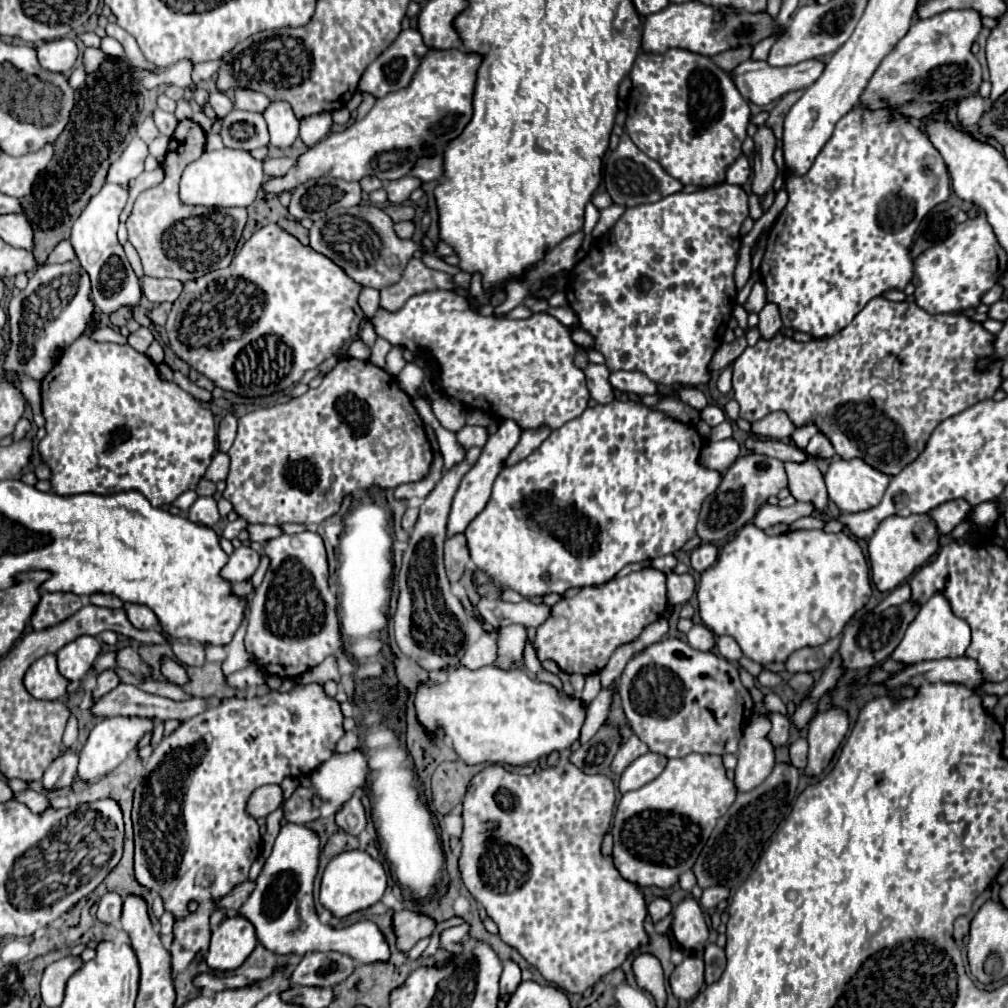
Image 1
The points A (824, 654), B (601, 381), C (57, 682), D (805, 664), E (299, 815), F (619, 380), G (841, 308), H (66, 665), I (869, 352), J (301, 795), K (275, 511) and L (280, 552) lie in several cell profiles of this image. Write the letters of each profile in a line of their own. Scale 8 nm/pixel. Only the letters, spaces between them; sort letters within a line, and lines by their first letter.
A D
B
C
E J
F
G
H
I
K
L

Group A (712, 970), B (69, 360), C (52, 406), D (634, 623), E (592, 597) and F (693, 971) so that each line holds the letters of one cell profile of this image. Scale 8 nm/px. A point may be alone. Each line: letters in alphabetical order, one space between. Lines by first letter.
A
B C
D E
F

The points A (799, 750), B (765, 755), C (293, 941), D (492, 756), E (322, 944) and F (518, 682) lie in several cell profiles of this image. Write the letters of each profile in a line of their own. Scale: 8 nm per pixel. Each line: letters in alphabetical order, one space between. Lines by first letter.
A
B
C E
D F

